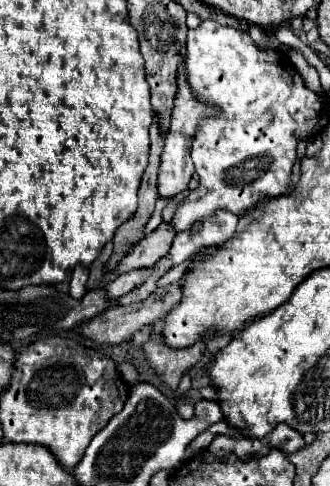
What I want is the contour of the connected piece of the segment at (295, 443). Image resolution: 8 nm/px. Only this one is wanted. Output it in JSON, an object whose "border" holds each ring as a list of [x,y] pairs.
{"border":[[[277,424],[273,428],[273,432],[267,436],[267,444],[271,448],[281,450],[283,454],[293,454],[293,452],[297,452],[297,450],[301,450],[305,446],[305,440],[303,440],[303,436],[299,432],[289,430],[289,426]]]}

